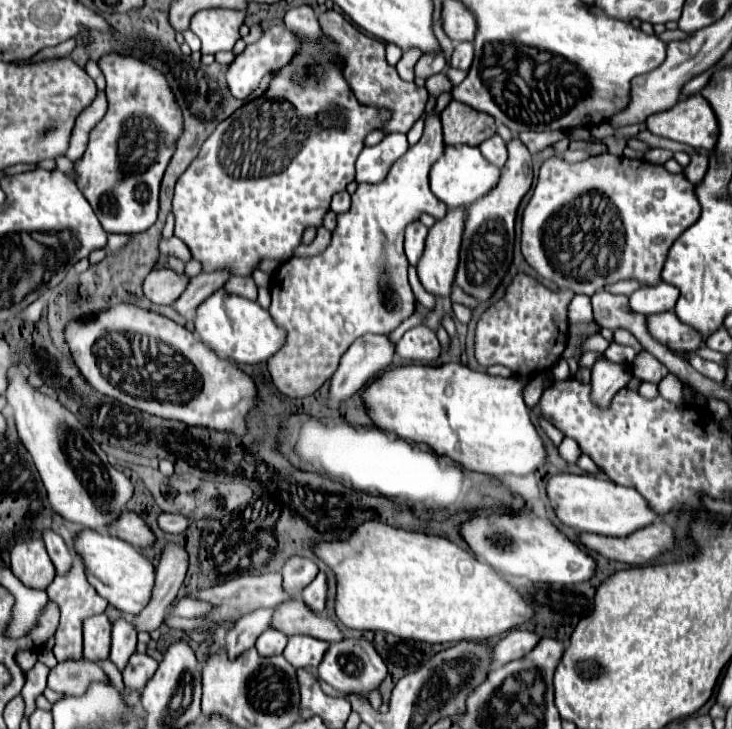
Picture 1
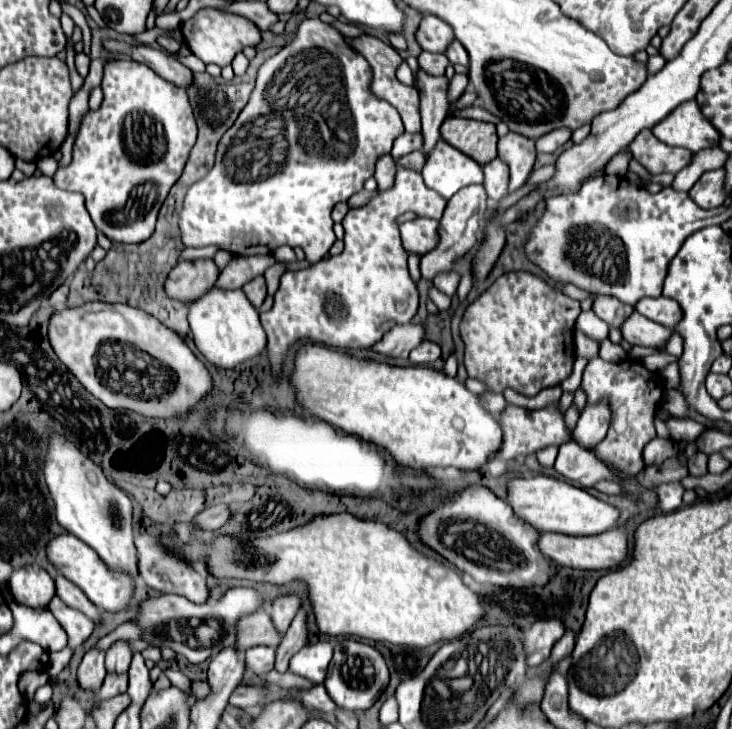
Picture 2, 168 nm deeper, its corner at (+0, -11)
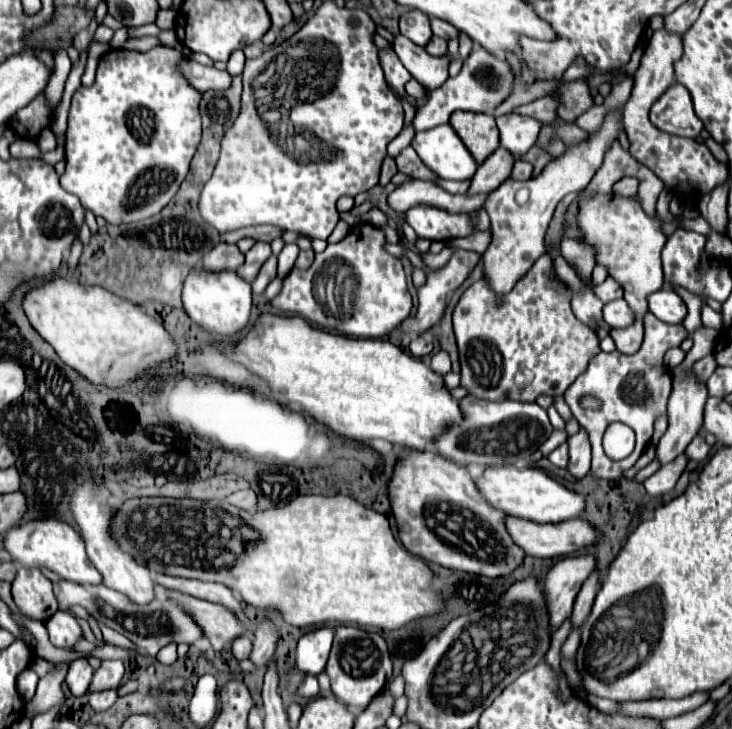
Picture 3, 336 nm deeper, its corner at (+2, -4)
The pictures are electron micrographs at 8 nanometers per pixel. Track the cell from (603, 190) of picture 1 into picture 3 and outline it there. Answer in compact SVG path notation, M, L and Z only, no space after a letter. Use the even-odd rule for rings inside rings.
M612 191L610 195L584 199L580 203L578 223L586 235L586 243L592 243L598 251L596 261L608 267L610 277L622 285L626 303L634 309L634 325L628 325L626 329L612 329L610 333L616 343L616 351L632 355L640 349L644 337L644 315L648 311L646 297L664 285L660 253L666 245L666 235L662 233L662 221L658 217L648 217L638 199L624 199Z

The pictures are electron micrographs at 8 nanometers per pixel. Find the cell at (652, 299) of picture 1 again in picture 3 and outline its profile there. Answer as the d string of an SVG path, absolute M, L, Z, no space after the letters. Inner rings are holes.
M672 289L652 293L648 297L648 309L664 323L682 323L686 317L686 303Z

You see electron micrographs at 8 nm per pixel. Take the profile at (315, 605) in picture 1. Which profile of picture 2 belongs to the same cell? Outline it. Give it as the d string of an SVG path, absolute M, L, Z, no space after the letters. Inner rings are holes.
M300 610L292 620L282 644L276 648L276 670L286 672L290 658L308 642L308 626L306 626L306 610Z

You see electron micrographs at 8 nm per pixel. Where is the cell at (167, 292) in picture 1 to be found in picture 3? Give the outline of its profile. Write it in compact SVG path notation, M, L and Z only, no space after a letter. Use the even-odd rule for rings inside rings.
M220 243L210 253L206 253L206 257L202 259L202 267L210 271L222 271L222 269L236 271L238 265L242 265L242 261L244 261L244 253L240 253L236 245Z

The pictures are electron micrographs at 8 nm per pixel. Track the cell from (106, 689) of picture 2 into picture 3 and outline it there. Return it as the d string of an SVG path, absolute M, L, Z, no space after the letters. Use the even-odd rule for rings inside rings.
M108 689L108 691L100 691L100 693L92 693L90 695L90 707L94 709L94 711L106 711L106 709L110 709L110 705L114 705L114 701L116 701L116 689Z

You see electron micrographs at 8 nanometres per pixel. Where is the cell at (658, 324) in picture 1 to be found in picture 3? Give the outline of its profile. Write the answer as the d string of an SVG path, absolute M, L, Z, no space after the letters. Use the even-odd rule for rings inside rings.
M624 299L606 303L602 315L604 315L604 321L608 323L608 327L614 327L614 329L628 327L634 321L634 315L632 315L632 311Z

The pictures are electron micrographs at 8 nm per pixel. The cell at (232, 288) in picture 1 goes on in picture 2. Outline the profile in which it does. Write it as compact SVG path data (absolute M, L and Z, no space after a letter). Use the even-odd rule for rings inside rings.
M258 276L256 280L250 280L248 284L244 284L242 292L246 294L246 298L252 302L254 308L260 308L264 298L266 298L266 284L264 284L264 276Z

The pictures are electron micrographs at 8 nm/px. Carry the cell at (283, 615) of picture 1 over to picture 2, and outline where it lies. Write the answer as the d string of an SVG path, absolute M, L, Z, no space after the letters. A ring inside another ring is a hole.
M254 612L246 618L240 620L240 628L238 628L238 650L246 650L246 648L252 648L252 646L278 646L280 640L284 638L282 632L276 632L276 626L272 624L272 618L270 614L266 612Z

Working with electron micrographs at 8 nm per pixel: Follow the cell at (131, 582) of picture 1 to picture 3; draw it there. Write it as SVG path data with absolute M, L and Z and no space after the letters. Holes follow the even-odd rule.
M38 519L18 527L12 527L4 533L4 549L10 553L12 563L16 565L30 565L30 567L46 567L58 573L62 579L70 579L74 583L102 583L102 577L84 551L82 537L64 521L58 519Z

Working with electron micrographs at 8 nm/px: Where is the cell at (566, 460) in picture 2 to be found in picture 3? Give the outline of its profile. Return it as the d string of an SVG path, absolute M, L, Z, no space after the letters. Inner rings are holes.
M562 443L560 447L556 447L550 455L548 455L550 463L556 467L566 467L568 465L568 443Z

